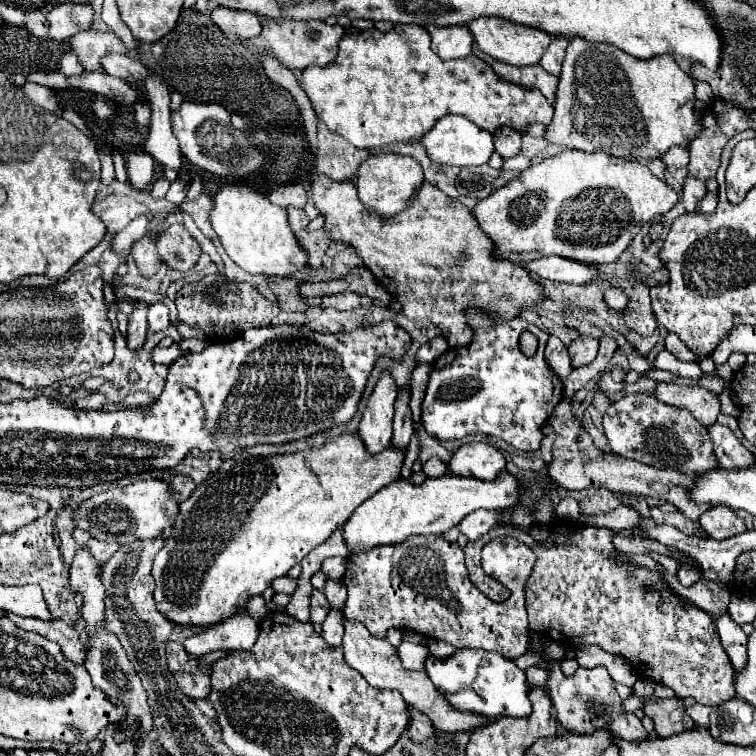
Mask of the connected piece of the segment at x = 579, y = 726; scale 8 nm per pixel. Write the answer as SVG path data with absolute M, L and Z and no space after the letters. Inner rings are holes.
M530 650L534 656L542 658L544 662L548 662L548 690L554 702L554 712L556 712L556 720L558 724L572 734L594 734L598 730L612 730L614 736L626 738L626 740L642 740L646 738L646 730L640 722L640 718L636 718L634 714L628 714L624 710L622 698L618 696L618 692L614 690L614 682L608 674L608 670L604 666L596 666L596 668L578 668L572 676L564 676L560 670L560 664L554 662L554 658L546 658L546 654L538 654L536 650Z

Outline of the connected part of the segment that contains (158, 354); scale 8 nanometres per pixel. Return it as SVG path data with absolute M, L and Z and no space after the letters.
M172 344L170 348L152 348L150 350L150 360L152 364L166 364L166 366L172 366L176 360L180 358L180 350L178 350L178 344Z

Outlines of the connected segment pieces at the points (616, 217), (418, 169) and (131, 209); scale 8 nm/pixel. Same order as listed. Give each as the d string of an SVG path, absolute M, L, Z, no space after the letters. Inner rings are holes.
M564 150L542 164L526 168L512 182L484 198L474 208L474 216L480 228L494 240L496 256L508 258L514 264L526 264L552 254L586 264L608 264L620 258L644 224L666 214L676 200L676 192L640 162L608 156L604 152L588 154L580 150Z
M386 152L370 154L368 160L360 166L358 180L356 180L356 188L362 204L368 210L380 214L382 218L390 218L392 214L406 210L408 202L416 196L422 184L424 184L422 166L414 158L400 156L400 154L386 154Z
M108 196L106 200L94 202L94 212L110 230L126 228L136 216L148 214L148 208L128 196Z

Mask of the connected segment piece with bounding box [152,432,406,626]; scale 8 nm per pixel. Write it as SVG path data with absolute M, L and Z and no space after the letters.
M344 432L328 440L322 448L304 452L250 456L236 452L208 480L196 486L194 494L180 504L176 522L166 546L156 554L152 576L156 580L154 600L158 610L174 624L216 624L236 614L254 596L262 594L274 578L300 564L302 558L320 546L342 526L360 502L388 486L400 476L406 450L388 446L380 454L370 454L358 434Z

